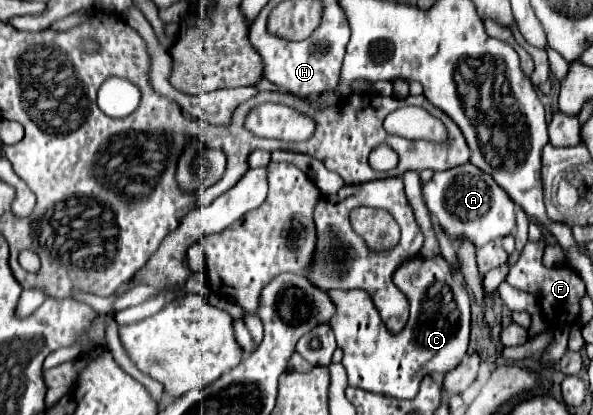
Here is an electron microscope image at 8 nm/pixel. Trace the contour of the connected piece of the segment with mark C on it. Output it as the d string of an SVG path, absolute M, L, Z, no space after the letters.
M435 256L429 260L411 258L409 262L405 262L403 266L397 268L393 282L411 300L411 318L401 334L391 334L385 328L385 324L371 300L371 294L363 292L363 290L331 290L329 296L337 306L337 314L331 318L329 324L335 332L337 346L343 348L343 352L345 352L343 366L349 376L349 386L363 388L363 390L369 390L375 394L393 396L393 398L415 398L415 394L419 390L419 382L425 374L435 374L435 372L445 374L451 368L455 368L461 362L461 358L467 354L469 326L471 326L469 294L467 294L467 288L463 286L463 282L457 280L449 272L449 266L445 264L445 260L441 256Z

